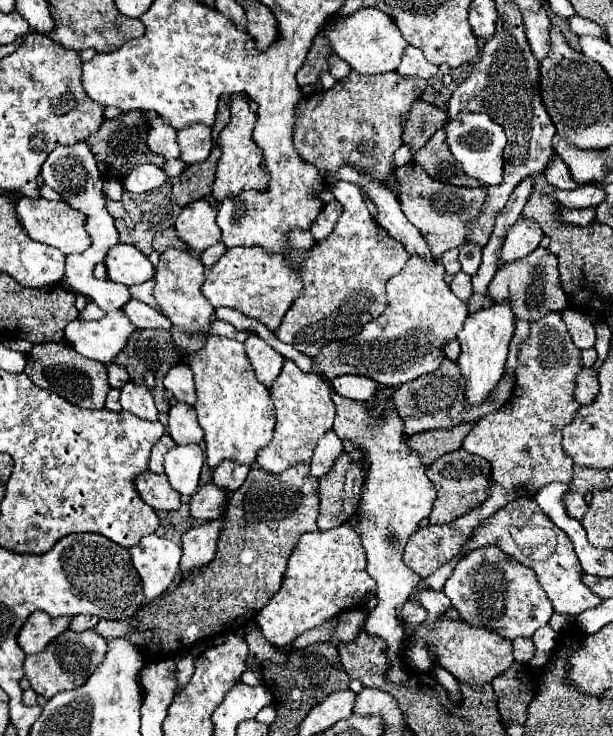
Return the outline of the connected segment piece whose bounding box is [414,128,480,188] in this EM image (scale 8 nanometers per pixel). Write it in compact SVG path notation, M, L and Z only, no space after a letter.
M444 128L436 130L436 134L428 140L428 144L422 146L414 154L414 162L420 164L428 172L428 176L432 176L438 182L446 182L446 184L454 184L454 186L466 186L466 188L478 188L480 186L480 182L470 178L462 170L462 166L458 166L454 156L450 154Z

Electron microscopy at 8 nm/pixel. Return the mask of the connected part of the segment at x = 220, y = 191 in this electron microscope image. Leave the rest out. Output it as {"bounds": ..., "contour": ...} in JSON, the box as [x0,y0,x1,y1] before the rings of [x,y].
{"bounds":[212,94,268,202],"contour":[[[232,94],[230,122],[220,132],[220,138],[216,142],[222,148],[222,158],[218,162],[216,180],[212,186],[212,196],[216,202],[220,202],[224,196],[234,198],[242,190],[252,190],[252,188],[254,190],[266,190],[266,184],[268,184],[268,174],[262,172],[262,166],[260,166],[262,164],[262,150],[252,140],[256,114],[250,110],[248,104],[250,104],[250,100],[246,94]]]}

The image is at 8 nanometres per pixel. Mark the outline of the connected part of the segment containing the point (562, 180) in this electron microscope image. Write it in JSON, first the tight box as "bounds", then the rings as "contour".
{"bounds":[544,160,584,190],"contour":[[[562,160],[550,162],[550,166],[546,168],[544,176],[546,176],[546,180],[548,180],[552,186],[562,188],[562,190],[576,190],[576,188],[584,186],[584,184],[578,184],[578,182],[574,182],[574,180],[570,178],[570,170],[568,170],[568,166],[566,166]]]}

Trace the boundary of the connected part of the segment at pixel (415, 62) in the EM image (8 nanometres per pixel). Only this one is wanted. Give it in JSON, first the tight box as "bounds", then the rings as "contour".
{"bounds":[396,46,438,80],"contour":[[[408,46],[396,72],[398,72],[400,76],[414,76],[414,78],[426,78],[426,80],[428,80],[428,78],[432,78],[432,76],[438,74],[438,66],[430,64],[430,62],[424,58],[422,50],[418,50],[418,48],[414,48],[414,46]]]}

